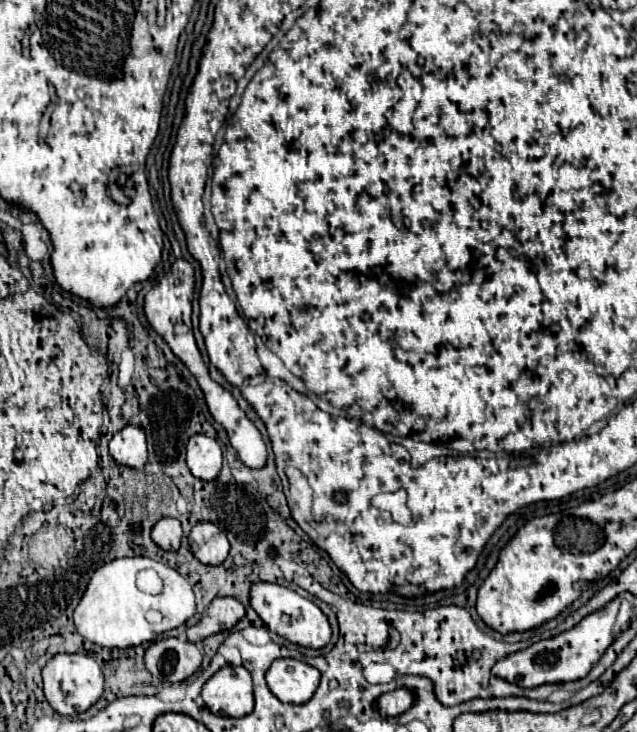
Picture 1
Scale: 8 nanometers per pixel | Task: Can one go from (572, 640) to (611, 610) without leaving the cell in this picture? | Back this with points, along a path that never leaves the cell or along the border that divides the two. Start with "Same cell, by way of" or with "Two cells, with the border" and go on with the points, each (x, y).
Same cell, by way of (594, 632)

